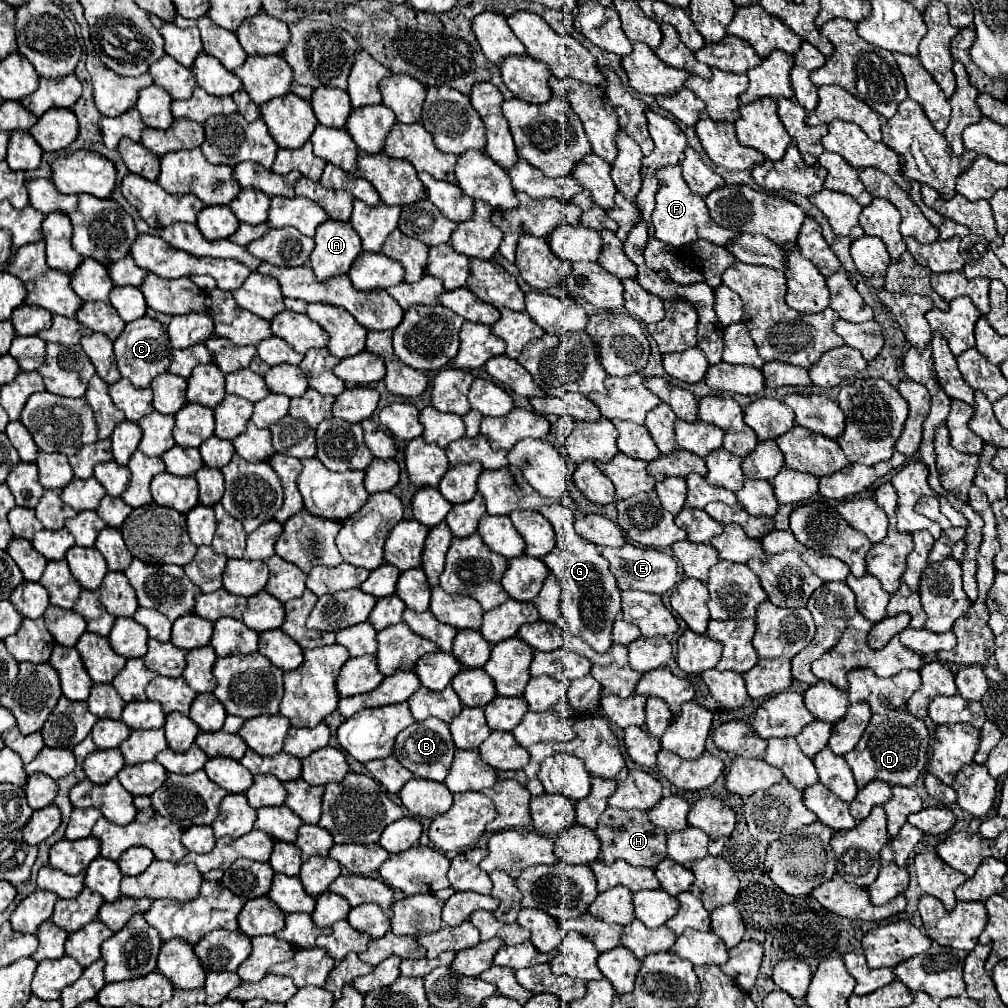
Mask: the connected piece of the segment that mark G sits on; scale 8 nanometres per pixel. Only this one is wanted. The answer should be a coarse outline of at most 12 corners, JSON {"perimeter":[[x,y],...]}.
{"perimeter":[[545,506],[557,544],[543,562],[563,588],[567,630],[613,644],[621,592],[607,560],[575,532],[571,510]]}

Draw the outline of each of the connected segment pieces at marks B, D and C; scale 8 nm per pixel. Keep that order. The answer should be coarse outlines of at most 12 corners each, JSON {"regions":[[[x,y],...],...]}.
{"regions":[[[413,722],[395,758],[417,778],[443,782],[455,754],[449,726]],[[905,710],[873,714],[845,754],[859,788],[911,786],[929,730]],[[155,318],[125,324],[115,344],[119,372],[147,388],[171,362]]]}

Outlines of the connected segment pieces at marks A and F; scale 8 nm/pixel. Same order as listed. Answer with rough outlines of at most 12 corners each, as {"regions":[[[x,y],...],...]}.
{"regions":[[[327,220],[307,262],[317,280],[349,272],[361,240],[349,222]],[[680,165],[662,167],[657,240],[675,248],[737,236],[711,220]]]}

